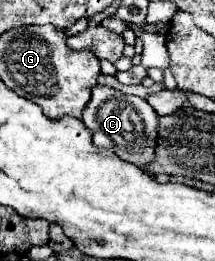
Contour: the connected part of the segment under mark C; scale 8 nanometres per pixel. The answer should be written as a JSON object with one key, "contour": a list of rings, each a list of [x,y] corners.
{"contour":[[[96,84],[92,88],[92,98],[88,100],[88,106],[82,112],[82,122],[92,130],[92,142],[96,146],[110,148],[114,150],[116,156],[136,166],[152,162],[156,146],[158,114],[156,110],[150,108],[150,104],[144,98]]]}

